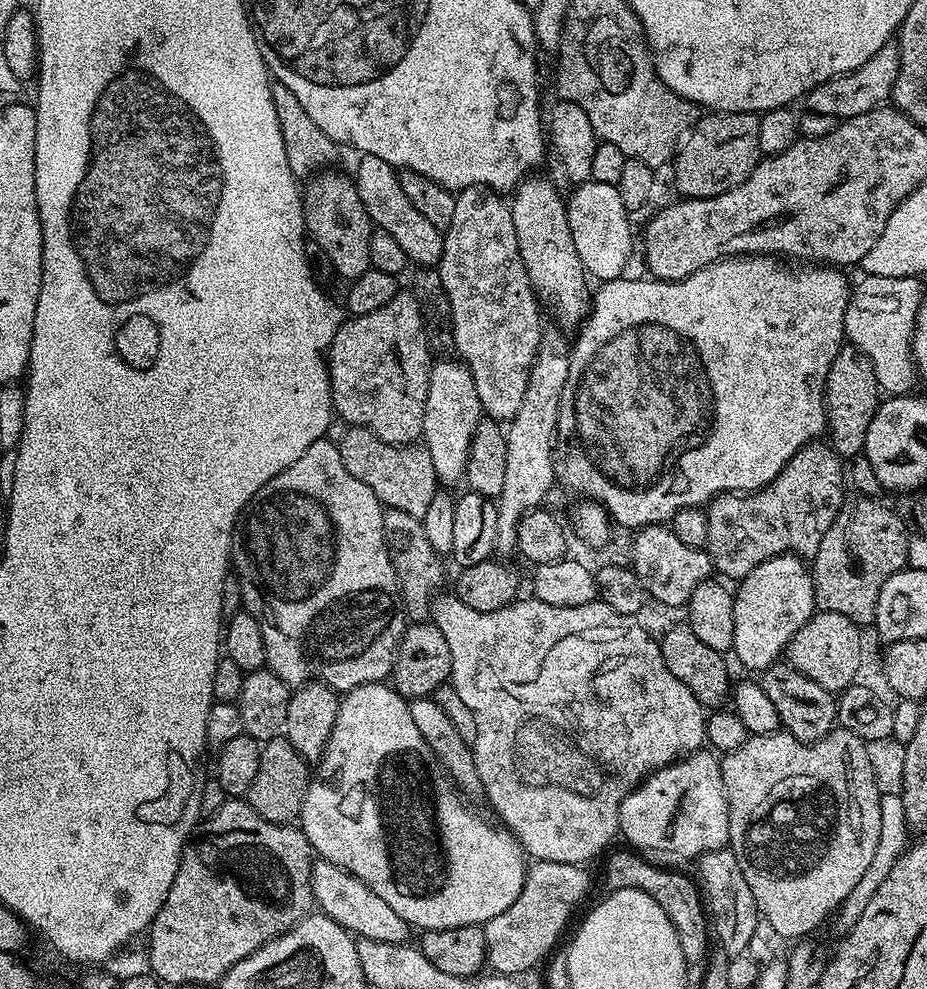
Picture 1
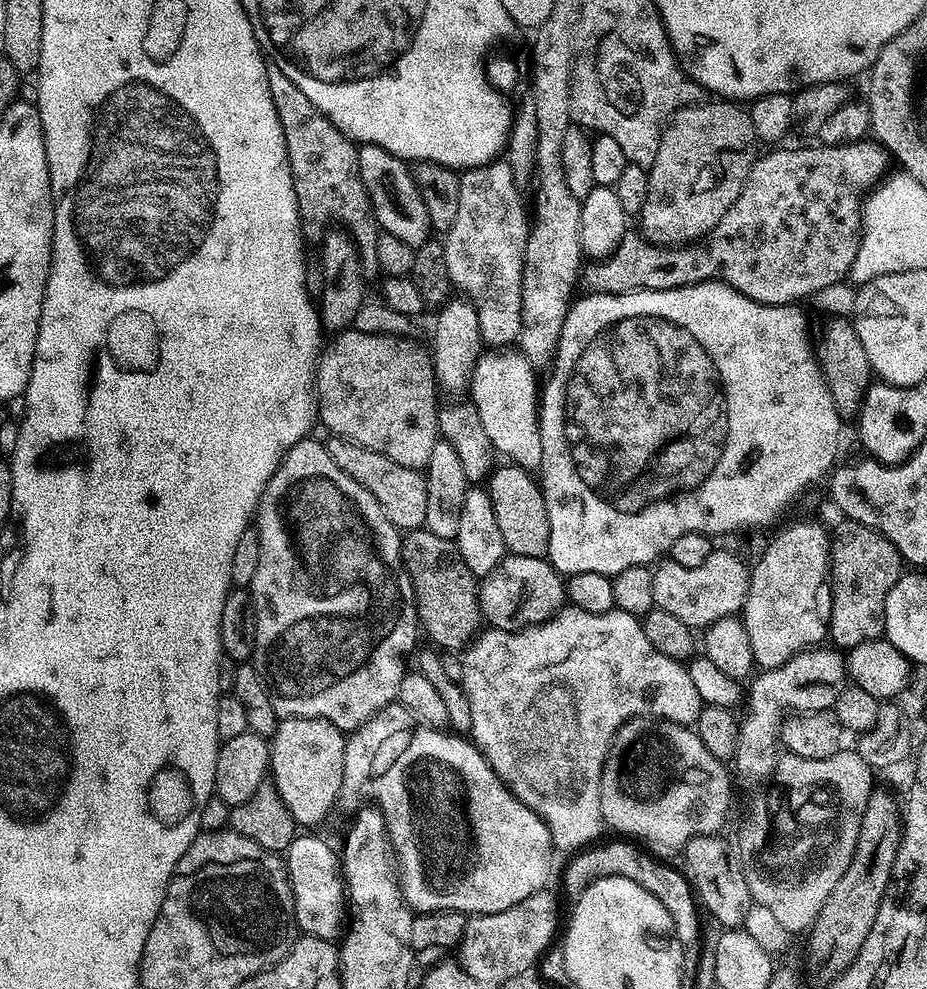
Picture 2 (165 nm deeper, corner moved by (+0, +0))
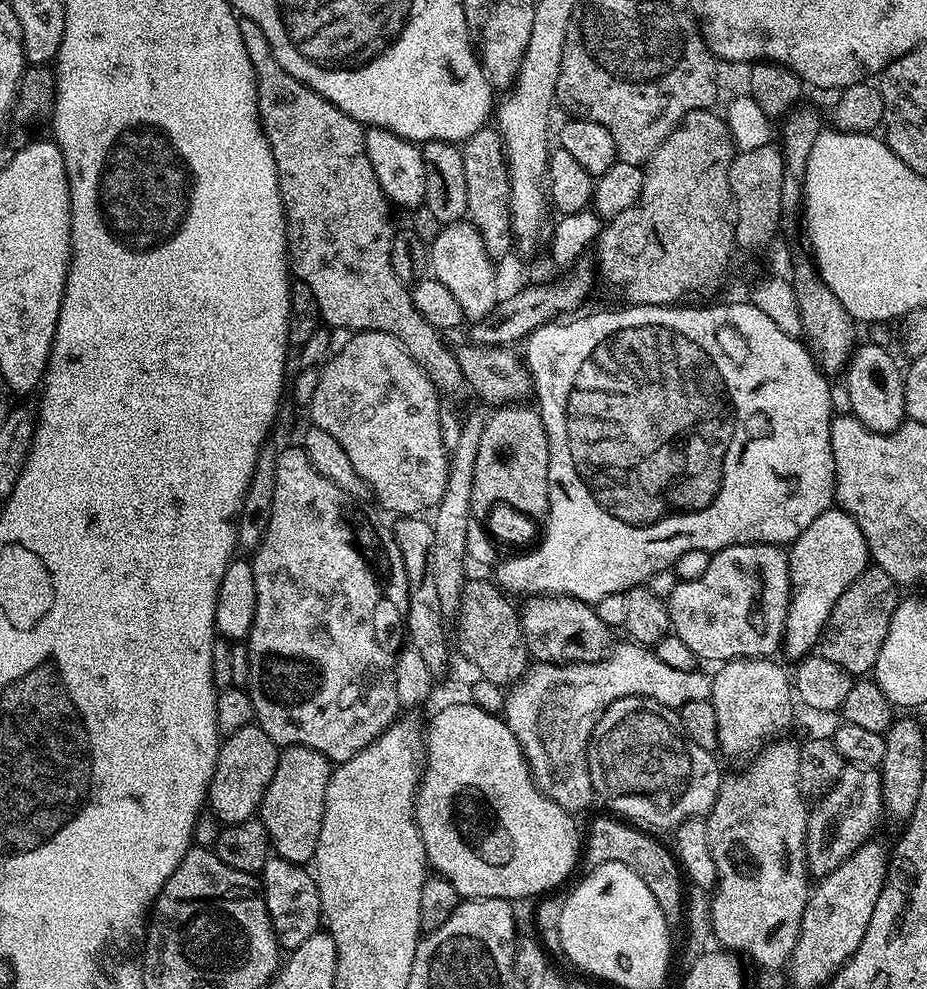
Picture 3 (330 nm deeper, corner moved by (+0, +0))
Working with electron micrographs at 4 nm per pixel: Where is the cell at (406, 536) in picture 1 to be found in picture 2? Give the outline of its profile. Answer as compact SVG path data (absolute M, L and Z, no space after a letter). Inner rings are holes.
M412 530L403 537L404 565L412 579L416 595L419 625L437 649L464 650L476 640L482 628L480 585L470 566L462 562L455 540L438 538L427 530Z

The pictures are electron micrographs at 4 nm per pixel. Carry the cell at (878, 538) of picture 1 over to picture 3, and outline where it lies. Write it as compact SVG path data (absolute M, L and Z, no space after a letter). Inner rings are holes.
M869 566L848 589L834 602L834 610L824 627L824 634L818 645L819 655L826 657L834 666L851 672L853 677L860 678L871 673L878 662L878 650L886 642L890 630L890 618L898 603L898 585L886 570Z

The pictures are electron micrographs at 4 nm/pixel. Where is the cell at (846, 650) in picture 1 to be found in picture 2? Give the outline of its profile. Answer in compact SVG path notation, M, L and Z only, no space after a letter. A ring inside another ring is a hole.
M813 646L777 668L765 668L746 688L744 716L739 717L740 733L734 765L744 776L773 775L777 764L780 731L793 714L826 712L836 707L838 694L846 686L846 660L835 647Z

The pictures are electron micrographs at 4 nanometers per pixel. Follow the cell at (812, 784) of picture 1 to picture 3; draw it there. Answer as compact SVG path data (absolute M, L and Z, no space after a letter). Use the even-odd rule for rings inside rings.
M848 764L835 784L819 797L817 808L808 814L808 829L804 849L808 855L808 871L813 877L829 876L854 850L873 839L876 823L884 812L882 782L876 768Z

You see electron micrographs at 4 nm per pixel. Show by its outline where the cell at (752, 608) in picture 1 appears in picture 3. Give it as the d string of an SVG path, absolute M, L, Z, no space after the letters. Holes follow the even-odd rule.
M827 508L787 549L792 594L788 598L788 613L784 627L783 655L799 662L819 645L824 627L834 610L834 602L870 566L866 538L858 530L858 522L843 508Z

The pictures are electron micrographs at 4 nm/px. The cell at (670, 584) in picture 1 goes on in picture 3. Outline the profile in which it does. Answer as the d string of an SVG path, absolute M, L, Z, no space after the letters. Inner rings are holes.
M732 544L729 548L722 548L719 552L712 553L710 566L706 566L706 574L702 578L679 581L670 595L666 597L670 618L672 619L672 632L690 646L690 650L695 654L697 661L716 660L737 660L745 656L746 658L775 657L781 651L784 643L784 627L786 626L786 614L788 613L788 598L792 594L792 583L790 582L790 570L788 569L788 554L783 547L775 544Z

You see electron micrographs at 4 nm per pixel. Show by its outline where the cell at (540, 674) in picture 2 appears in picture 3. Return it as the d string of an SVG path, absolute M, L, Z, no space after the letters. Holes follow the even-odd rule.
M617 643L611 655L594 664L533 663L505 695L502 718L518 738L518 746L532 770L532 781L545 796L573 814L579 814L594 800L588 773L588 743L600 715L618 698L649 696L677 710L691 700L712 699L709 673L674 670L661 662L651 647L623 643Z

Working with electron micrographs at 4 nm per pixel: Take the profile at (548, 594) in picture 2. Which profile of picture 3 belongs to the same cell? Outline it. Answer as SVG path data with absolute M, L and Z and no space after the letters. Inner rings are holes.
M532 594L519 609L520 625L522 634L526 638L529 657L541 664L594 664L597 660L605 659L613 647L613 629L608 627L599 611L593 605L579 600L573 596L545 596L543 594Z

